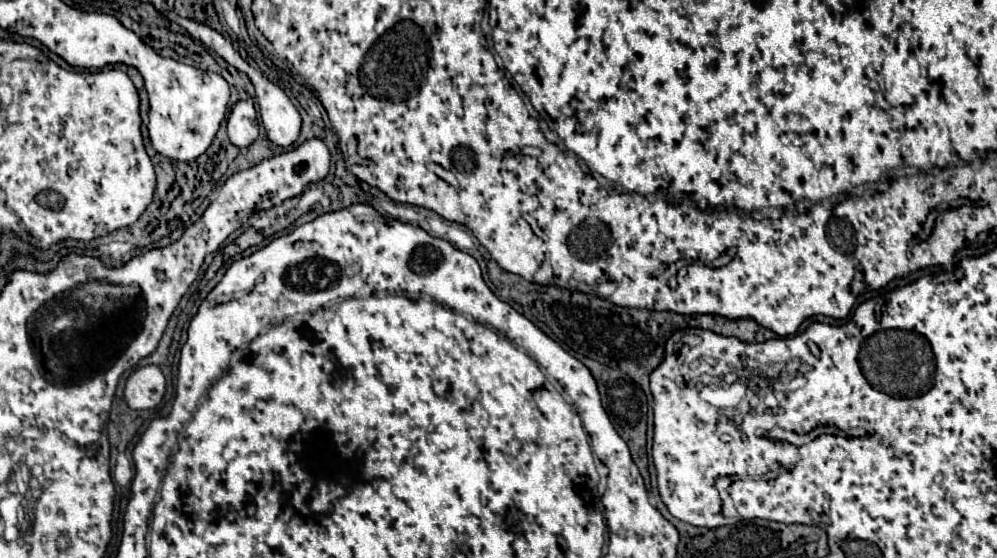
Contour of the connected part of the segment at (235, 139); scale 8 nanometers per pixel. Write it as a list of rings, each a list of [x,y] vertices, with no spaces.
[[[241,100],[233,106],[233,112],[227,120],[227,132],[231,144],[235,144],[237,148],[247,148],[257,140],[259,126],[251,100]]]

